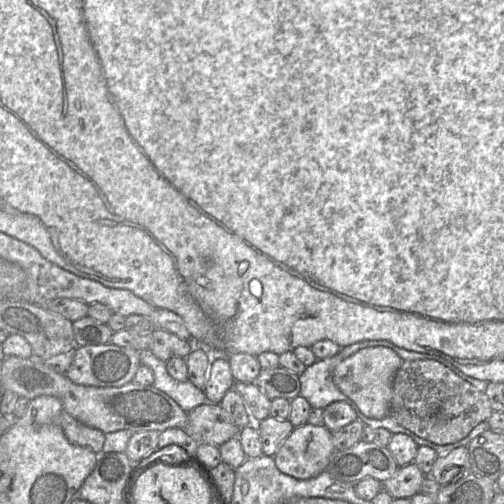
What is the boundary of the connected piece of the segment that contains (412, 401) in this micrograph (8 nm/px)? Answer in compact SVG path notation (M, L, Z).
M433 360L404 361L394 376L390 415L400 426L434 444L447 445L464 439L478 424L487 421L493 412L485 392L479 391L439 362Z

